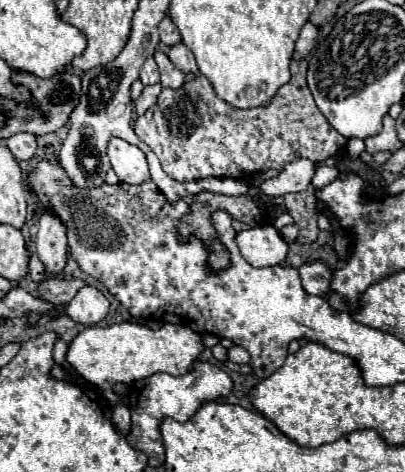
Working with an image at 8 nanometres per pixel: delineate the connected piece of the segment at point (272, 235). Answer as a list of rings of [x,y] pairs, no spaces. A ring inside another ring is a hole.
[[[258,226],[238,232],[236,242],[244,260],[254,268],[282,264],[288,256],[288,244],[272,226]]]

